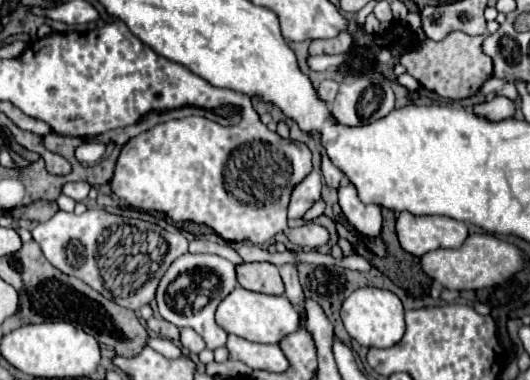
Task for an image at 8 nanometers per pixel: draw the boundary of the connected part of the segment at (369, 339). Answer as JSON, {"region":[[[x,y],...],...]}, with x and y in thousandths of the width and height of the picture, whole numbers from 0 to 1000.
{"region":[[[674,758],[643,805],[643,842],[651,868],[666,895],[674,895],[681,911],[692,916],[738,916],[753,889],[760,889],[764,868],[764,832],[760,832],[760,800],[757,789],[719,758]]]}

